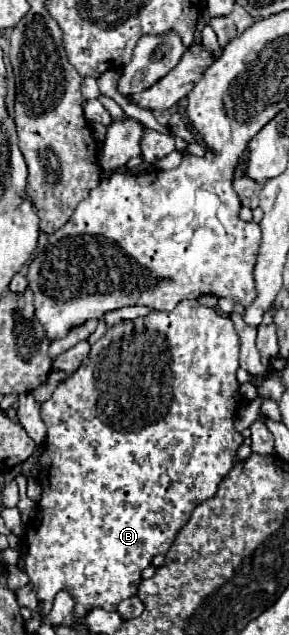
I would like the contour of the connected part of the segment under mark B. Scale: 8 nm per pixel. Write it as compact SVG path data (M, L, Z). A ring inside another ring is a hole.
M181 301L173 311L151 311L145 317L133 321L133 341L123 351L123 337L115 339L113 347L105 351L105 337L91 345L89 357L81 363L81 367L65 381L57 385L51 399L41 403L41 419L47 427L47 439L43 443L43 453L39 457L39 483L41 483L41 499L35 521L25 531L27 555L25 555L25 573L37 593L37 609L39 615L49 615L53 607L53 599L59 591L67 591L73 601L75 617L87 615L87 611L99 607L105 611L115 611L117 605L137 595L137 587L141 579L141 571L151 565L151 559L159 553L165 553L179 529L191 517L191 511L205 499L213 497L221 479L231 471L237 463L237 449L243 443L241 433L233 427L233 417L237 413L241 395L235 373L239 369L239 337L235 333L233 321L227 315L217 313L215 309L199 305L199 301Z

